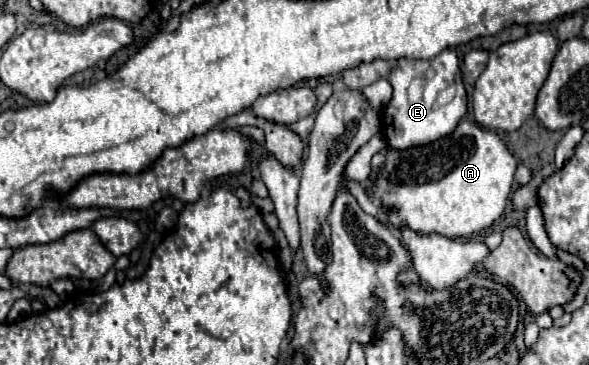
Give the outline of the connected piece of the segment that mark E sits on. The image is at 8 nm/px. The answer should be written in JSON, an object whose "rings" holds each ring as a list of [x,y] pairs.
{"rings":[[[449,50],[441,52],[431,60],[407,60],[407,58],[397,60],[397,64],[389,74],[393,96],[383,110],[385,114],[381,116],[381,132],[387,140],[387,146],[393,150],[409,150],[449,136],[467,112],[467,98],[465,94],[455,94],[453,100],[439,102],[439,96],[445,90],[457,86],[459,80],[461,80],[459,58],[455,52]]]}

